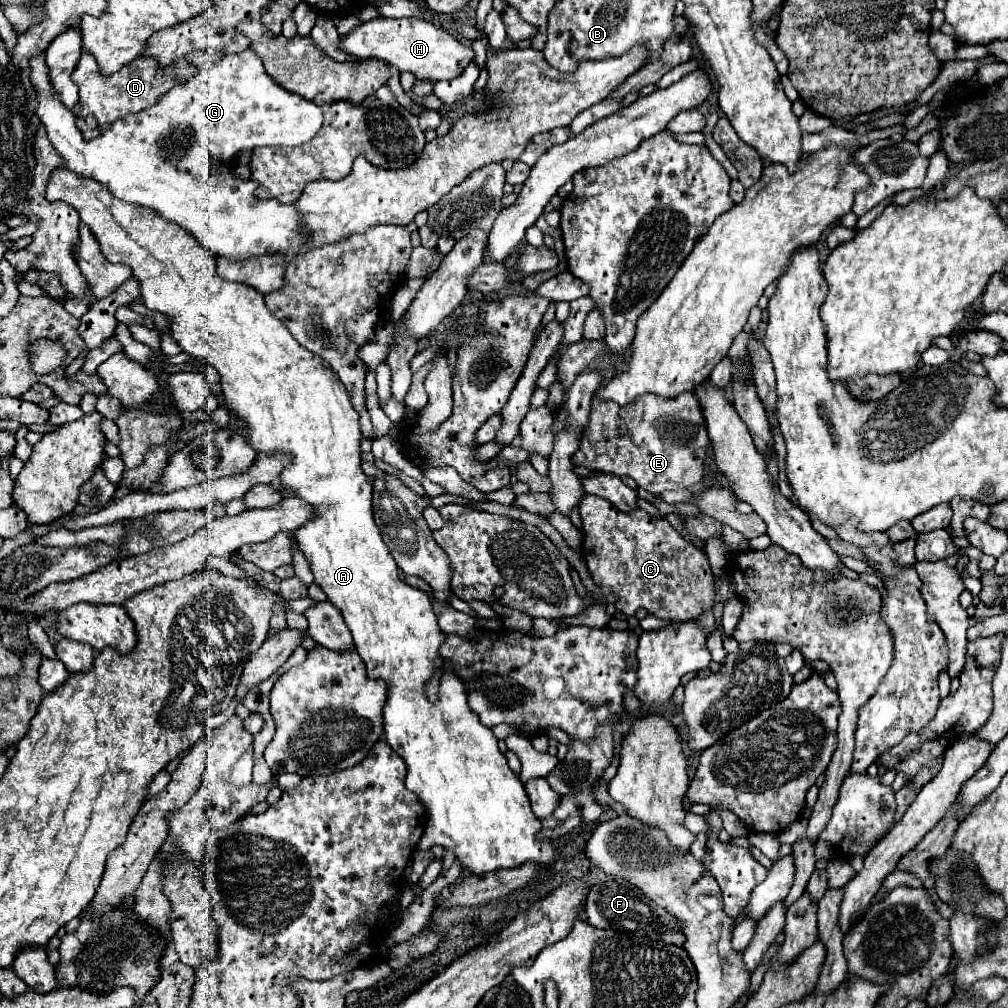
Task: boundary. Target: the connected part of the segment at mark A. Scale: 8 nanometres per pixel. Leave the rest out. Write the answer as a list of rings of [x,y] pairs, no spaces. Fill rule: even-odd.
[[[56,169],[52,173],[46,199],[62,199],[72,205],[78,211],[80,221],[96,235],[104,257],[112,263],[124,263],[132,269],[132,275],[140,281],[142,303],[150,311],[172,317],[172,337],[184,349],[184,353],[216,367],[228,409],[232,409],[248,425],[250,447],[254,451],[280,451],[292,457],[292,463],[280,473],[280,483],[286,487],[288,495],[306,499],[316,513],[314,519],[294,531],[294,541],[306,555],[314,573],[314,581],[324,589],[328,601],[342,611],[352,633],[354,647],[366,663],[368,677],[384,679],[390,685],[390,695],[384,705],[386,743],[404,759],[408,767],[406,787],[422,801],[428,815],[418,849],[430,849],[434,845],[452,849],[460,865],[476,877],[484,877],[486,873],[498,869],[514,869],[524,863],[536,863],[536,877],[514,893],[540,891],[556,875],[554,865],[558,859],[558,849],[554,841],[538,839],[542,823],[532,815],[522,781],[510,771],[506,757],[498,749],[498,739],[494,737],[492,729],[484,727],[478,715],[470,711],[462,681],[450,673],[440,659],[438,647],[442,645],[442,631],[436,623],[430,597],[400,579],[398,565],[382,541],[372,513],[372,483],[360,469],[360,443],[364,439],[360,431],[360,415],[354,409],[350,395],[338,375],[334,375],[326,361],[298,345],[290,331],[286,331],[286,327],[282,327],[282,323],[268,311],[260,291],[244,283],[222,279],[216,273],[214,255],[206,251],[186,229],[162,219],[152,209],[126,203],[110,195],[110,191],[94,179],[74,175],[66,169]],[[436,665],[444,669],[440,693],[436,703],[428,703],[424,695],[424,683],[430,679]]]

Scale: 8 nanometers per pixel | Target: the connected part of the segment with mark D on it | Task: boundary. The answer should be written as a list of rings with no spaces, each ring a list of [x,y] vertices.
[[[82,53],[78,65],[72,73],[72,81],[80,87],[80,117],[94,115],[98,119],[98,125],[102,127],[102,125],[108,125],[108,123],[122,119],[124,115],[140,113],[140,111],[152,107],[156,103],[156,99],[160,95],[164,95],[170,87],[174,87],[180,81],[186,81],[196,71],[198,71],[198,67],[190,59],[188,61],[180,59],[172,67],[160,69],[156,59],[138,57],[132,63],[124,65],[118,73],[102,75],[98,71],[96,59],[90,53]]]

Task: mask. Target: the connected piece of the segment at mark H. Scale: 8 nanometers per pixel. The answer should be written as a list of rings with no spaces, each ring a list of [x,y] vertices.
[[[376,17],[360,23],[346,35],[340,35],[338,47],[358,59],[380,59],[388,65],[394,65],[398,71],[410,71],[416,79],[452,79],[458,77],[466,65],[474,59],[472,47],[464,47],[448,31],[436,27],[434,23],[418,17],[388,19]]]

